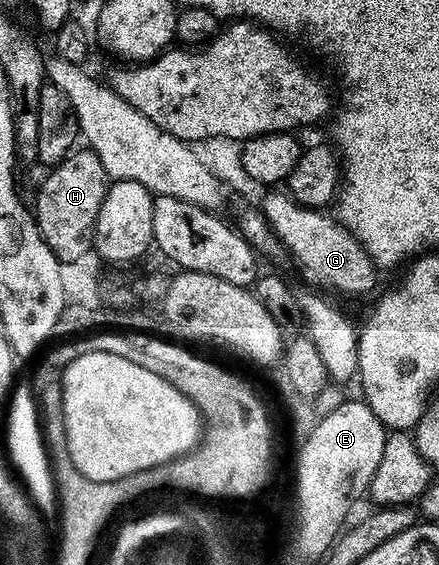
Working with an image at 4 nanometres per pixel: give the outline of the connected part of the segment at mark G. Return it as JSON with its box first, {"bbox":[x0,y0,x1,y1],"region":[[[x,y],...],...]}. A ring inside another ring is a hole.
{"bbox":[260,190,380,296],"region":[[[270,190],[260,203],[260,209],[283,249],[298,263],[298,268],[319,289],[347,292],[360,296],[370,292],[380,275],[374,259],[366,253],[362,243],[333,215],[316,208],[305,208],[296,203],[285,190]],[[330,215],[330,216],[326,216]],[[322,287],[322,288],[321,288]]]}

